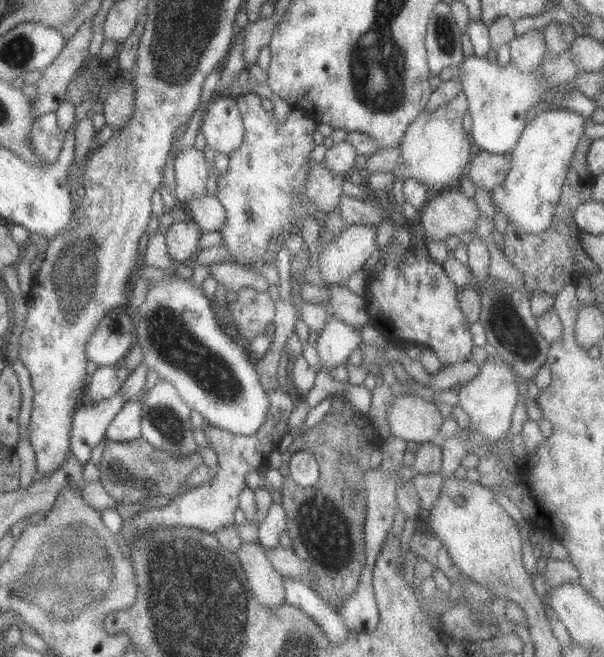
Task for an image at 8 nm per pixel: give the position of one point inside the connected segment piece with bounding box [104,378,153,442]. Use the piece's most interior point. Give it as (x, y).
(125, 426)

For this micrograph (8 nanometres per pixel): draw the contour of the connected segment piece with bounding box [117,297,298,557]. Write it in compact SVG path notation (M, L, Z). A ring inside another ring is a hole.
M291 297L284 301L275 301L274 307L275 312L270 327L272 336L269 348L261 357L254 361L254 369L257 373L259 384L265 390L268 398L268 411L264 423L251 436L233 435L231 432L207 424L207 427L201 431L209 441L207 448L211 448L215 455L217 455L215 476L203 488L185 492L179 498L172 498L163 507L143 509L135 515L135 518L131 517L129 521L125 521L118 532L117 543L121 544L121 551L127 557L128 544L135 537L139 537L141 533L151 531L155 527L159 527L159 529L191 528L212 535L219 528L232 524L238 504L239 492L245 488L243 477L265 463L269 453L278 449L281 438L289 432L288 416L294 407L294 396L287 394L286 390L280 387L275 377L275 371L277 370L277 362L279 356L281 356L284 343L293 335L294 326L297 322L296 320L298 320L297 310Z

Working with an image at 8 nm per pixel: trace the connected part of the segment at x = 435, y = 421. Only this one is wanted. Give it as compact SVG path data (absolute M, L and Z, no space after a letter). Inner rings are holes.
M411 393L394 398L385 414L391 437L417 443L438 440L437 430L444 418L433 402Z

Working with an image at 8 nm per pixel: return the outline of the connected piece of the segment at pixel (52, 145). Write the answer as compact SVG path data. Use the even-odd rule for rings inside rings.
M43 114L33 119L28 130L28 144L32 152L44 162L55 162L60 153L64 135L57 127L56 116Z

